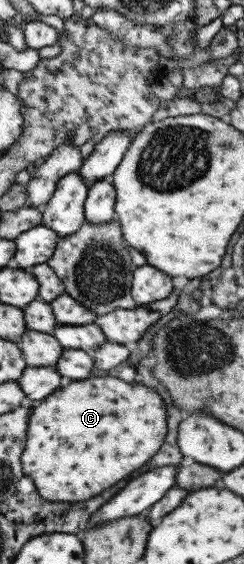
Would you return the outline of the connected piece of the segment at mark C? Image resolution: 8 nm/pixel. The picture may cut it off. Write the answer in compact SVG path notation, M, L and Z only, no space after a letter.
M86 378L86 380L71 381L64 387L58 387L52 391L48 396L45 396L40 405L32 407L32 412L29 414L28 424L26 427L26 442L20 455L20 466L22 475L28 476L36 488L36 492L48 500L48 502L80 502L80 500L88 500L96 494L100 494L102 490L110 488L112 484L116 484L118 480L122 480L126 474L130 474L132 470L140 468L142 464L147 463L148 460L154 456L158 447L162 445L165 437L166 428L166 414L164 414L164 404L160 400L160 396L156 392L152 392L150 388L144 388L144 384L124 384L118 378Z

